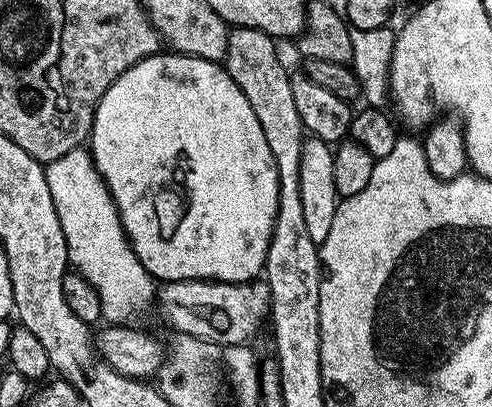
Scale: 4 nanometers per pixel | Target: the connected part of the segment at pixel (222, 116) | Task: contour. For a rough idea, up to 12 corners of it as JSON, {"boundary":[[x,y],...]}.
{"boundary":[[156,54],[89,151],[152,278],[264,271],[279,179],[222,63]]}

